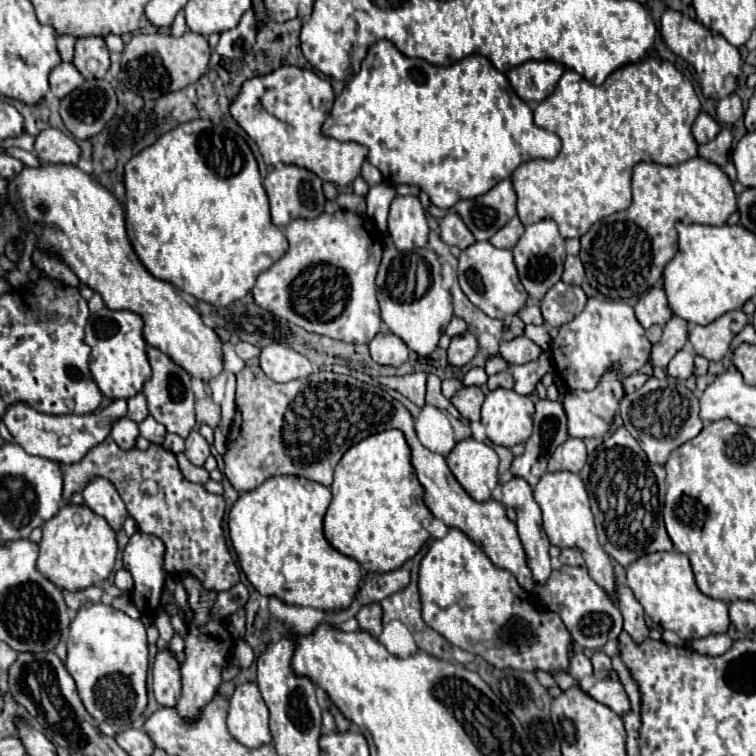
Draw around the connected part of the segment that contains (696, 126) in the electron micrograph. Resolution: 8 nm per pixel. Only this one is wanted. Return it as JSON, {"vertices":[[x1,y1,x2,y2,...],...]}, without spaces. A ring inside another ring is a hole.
{"vertices":[[701,112,697,116,697,120,693,122,693,128,691,128,693,138,695,138,697,144,705,144,705,142,713,140,719,130,721,130,721,126,709,114,705,114,705,112]]}

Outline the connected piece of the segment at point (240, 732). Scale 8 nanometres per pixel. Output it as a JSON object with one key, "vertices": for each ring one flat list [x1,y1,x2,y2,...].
{"vertices":[[247,682,235,688,229,700,227,726,231,736,249,748,259,748,271,742,269,710,257,684]]}

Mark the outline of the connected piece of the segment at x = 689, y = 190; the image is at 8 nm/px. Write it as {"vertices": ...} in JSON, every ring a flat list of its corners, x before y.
{"vertices":[[699,156,679,164,679,166,661,166,655,162,639,162,633,168,633,204,617,214,611,214,591,226,587,234,581,236,579,258,585,266,589,284,609,298,631,298,647,294,653,284,661,278,665,264,675,256,678,250,677,222,685,224,707,224,723,226,727,218,737,210,737,196,733,192,731,180,727,174,713,162]]}

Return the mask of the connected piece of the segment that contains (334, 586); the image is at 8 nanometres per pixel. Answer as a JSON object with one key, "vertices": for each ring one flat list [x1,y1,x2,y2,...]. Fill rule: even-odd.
{"vertices":[[271,476,259,488,237,498,229,510,229,534,239,564,249,582,265,596,277,596,287,604,311,606,319,610,347,608,357,592,361,572,359,564,337,552,323,536,323,516,331,502,331,490,319,482,301,476]]}

